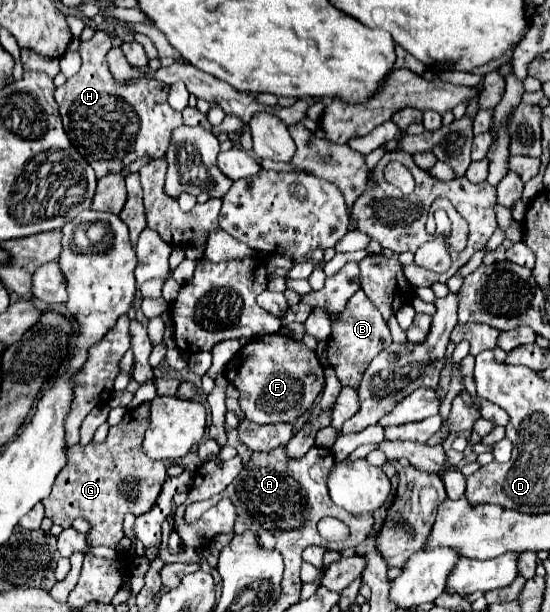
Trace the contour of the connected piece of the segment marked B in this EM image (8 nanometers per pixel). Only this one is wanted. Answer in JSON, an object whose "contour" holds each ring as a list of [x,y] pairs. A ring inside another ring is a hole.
{"contour":[[[360,289],[360,291],[356,291],[354,297],[350,297],[346,311],[338,319],[332,321],[332,335],[330,335],[330,343],[328,343],[328,359],[330,359],[332,367],[336,369],[340,383],[358,391],[358,383],[362,381],[366,367],[390,343],[392,343],[392,335],[390,335],[390,329],[386,327],[386,321],[382,319],[382,315],[374,307],[374,303],[370,303],[370,299],[366,299],[364,291]]]}

